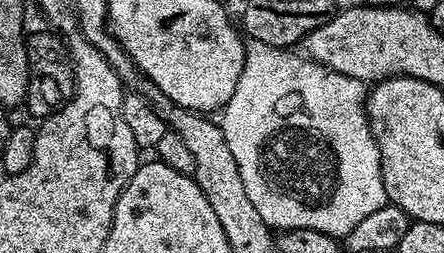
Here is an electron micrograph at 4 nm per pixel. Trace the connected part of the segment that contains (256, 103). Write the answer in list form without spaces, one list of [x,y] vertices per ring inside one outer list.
[[[247,39],[245,43],[247,56],[245,65],[241,69],[241,81],[237,81],[237,89],[233,89],[233,97],[229,97],[227,106],[222,108],[221,126],[225,133],[225,141],[229,141],[229,149],[237,160],[237,169],[241,169],[241,181],[245,184],[245,193],[249,193],[249,201],[261,213],[261,221],[265,221],[268,227],[282,233],[293,229],[317,229],[326,235],[344,237],[355,229],[365,217],[381,209],[389,203],[385,193],[385,185],[381,177],[381,157],[379,147],[371,132],[371,123],[367,120],[367,96],[368,88],[360,79],[345,77],[345,73],[337,73],[325,65],[315,63],[308,59],[306,54],[294,55],[294,50],[285,47],[265,45],[256,39]]]

